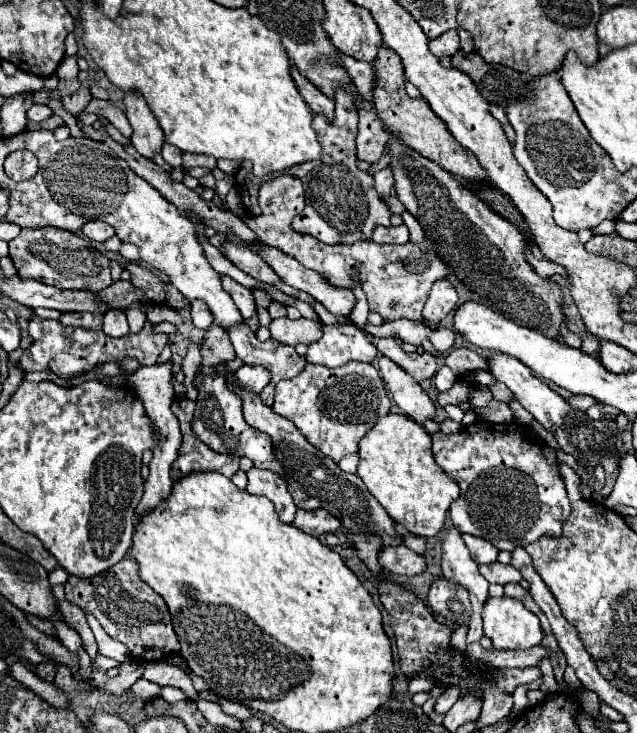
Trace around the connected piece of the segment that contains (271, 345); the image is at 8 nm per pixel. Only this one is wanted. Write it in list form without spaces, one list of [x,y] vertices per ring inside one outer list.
[[[246,324],[230,328],[228,334],[236,356],[248,366],[264,366],[272,374],[272,386],[284,378],[298,376],[308,364],[308,360],[300,356],[292,346],[286,346],[274,338],[260,342]]]

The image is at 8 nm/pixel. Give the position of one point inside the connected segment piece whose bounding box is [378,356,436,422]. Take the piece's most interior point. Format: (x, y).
(413, 400)

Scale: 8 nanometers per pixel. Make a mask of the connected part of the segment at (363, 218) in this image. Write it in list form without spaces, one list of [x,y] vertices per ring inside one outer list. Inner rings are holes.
[[[342,90],[336,92],[336,114],[328,120],[322,114],[314,114],[312,122],[320,142],[324,160],[306,162],[296,166],[296,176],[300,176],[306,188],[306,208],[294,220],[296,232],[306,232],[324,244],[352,244],[358,240],[368,240],[376,226],[390,226],[392,212],[386,202],[378,196],[372,176],[366,176],[356,162],[356,128],[358,128],[358,108],[352,98]]]

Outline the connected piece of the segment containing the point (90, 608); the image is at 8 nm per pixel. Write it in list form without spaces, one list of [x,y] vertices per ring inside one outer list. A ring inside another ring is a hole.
[[[124,558],[112,568],[94,578],[78,578],[70,576],[66,580],[66,600],[82,610],[94,614],[104,632],[114,640],[122,642],[134,658],[142,658],[146,662],[160,660],[168,654],[176,654],[180,650],[180,642],[172,628],[172,618],[168,606],[148,584],[140,580],[136,560]]]

